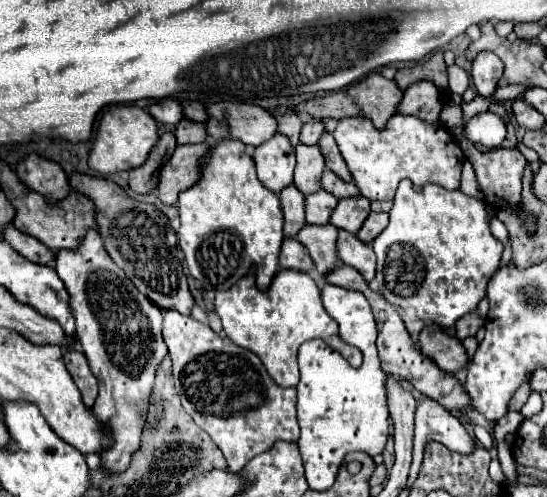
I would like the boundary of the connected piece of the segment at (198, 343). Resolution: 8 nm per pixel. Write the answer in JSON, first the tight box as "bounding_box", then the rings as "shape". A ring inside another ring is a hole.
{"bounding_box":[162,309,300,471],"shape":[[[162,309],[164,315],[164,341],[172,359],[172,375],[176,393],[182,401],[184,411],[202,427],[212,441],[220,447],[228,461],[230,471],[242,471],[242,467],[254,459],[256,455],[268,451],[276,441],[298,441],[300,429],[296,423],[296,389],[282,389],[270,379],[262,361],[252,353],[238,345],[226,343],[220,335],[216,335],[208,325],[192,319],[190,315],[182,315],[172,309]]]}

